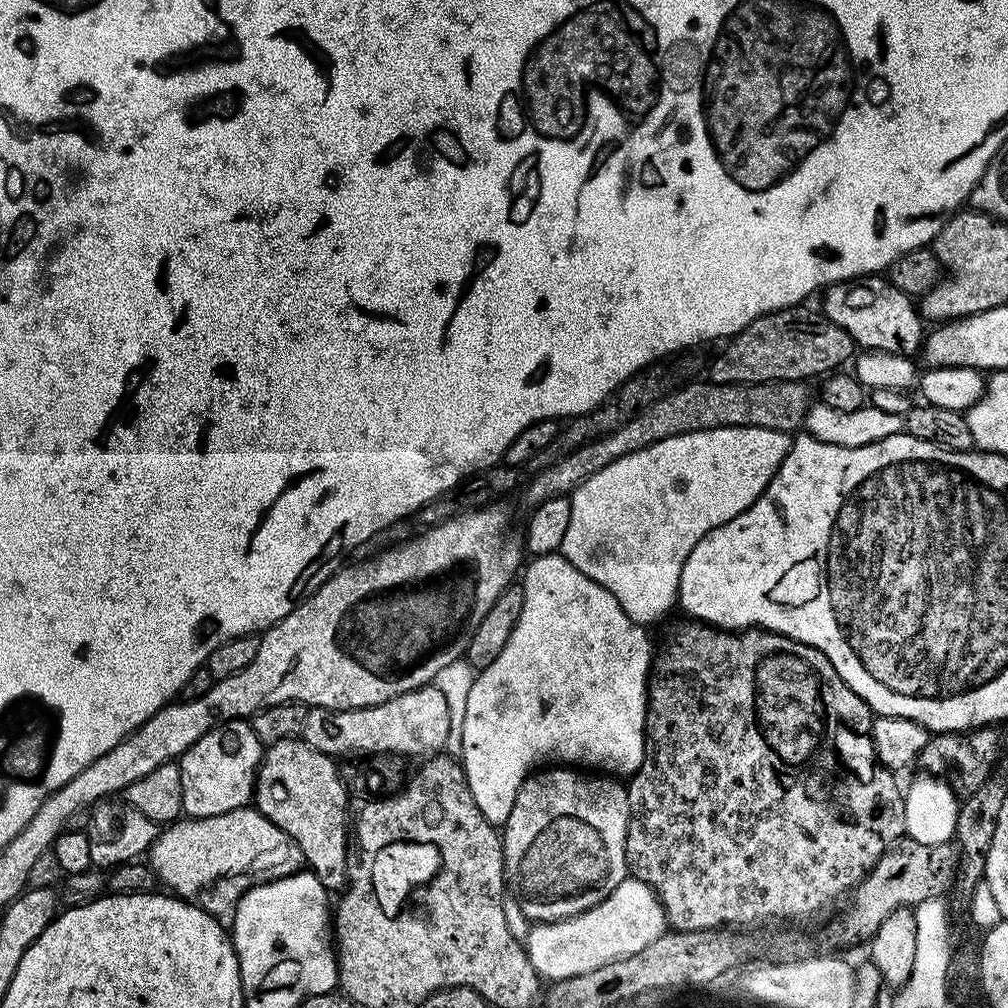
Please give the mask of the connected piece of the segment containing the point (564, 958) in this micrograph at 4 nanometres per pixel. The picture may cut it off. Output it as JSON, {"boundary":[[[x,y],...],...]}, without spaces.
{"boundary":[[[627,876],[607,899],[577,916],[533,925],[524,941],[528,960],[538,976],[550,982],[568,980],[600,969],[615,959],[636,954],[663,935],[668,928],[663,903],[651,885]]]}

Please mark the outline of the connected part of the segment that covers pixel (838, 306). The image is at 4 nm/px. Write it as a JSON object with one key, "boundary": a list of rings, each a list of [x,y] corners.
{"boundary":[[[873,274],[862,276],[859,280],[845,280],[842,284],[830,284],[823,289],[823,296],[823,315],[842,330],[849,332],[861,349],[873,352],[892,352],[896,356],[906,357],[919,353],[921,343],[926,335],[925,321],[922,319],[913,297],[898,290],[898,286],[894,286],[891,280],[883,275]]]}

